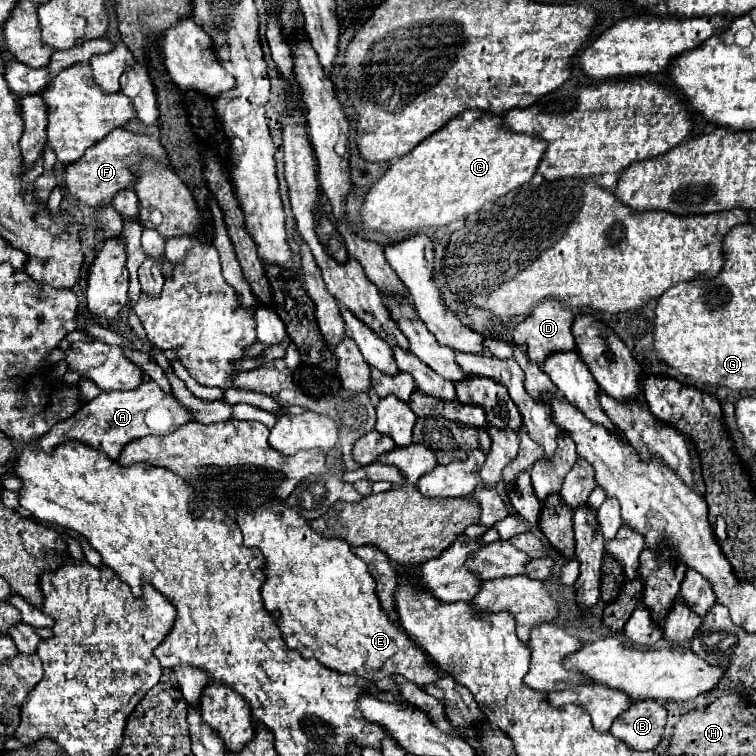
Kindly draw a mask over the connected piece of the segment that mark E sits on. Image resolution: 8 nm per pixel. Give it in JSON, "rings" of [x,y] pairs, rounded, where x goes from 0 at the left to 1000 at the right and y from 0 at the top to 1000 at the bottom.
{"rings":[[[368,660],[333,676],[328,676],[328,671],[315,671],[312,692],[323,708],[323,721],[341,724],[352,739],[352,769],[347,774],[349,803],[365,813],[365,824],[384,858],[392,858],[402,872],[418,872],[447,890],[463,890],[489,901],[495,911],[488,918],[515,930],[522,929],[528,918],[522,903],[526,893],[553,909],[563,909],[582,898],[582,885],[577,877],[569,874],[550,848],[545,848],[505,806],[497,790],[495,763],[489,761],[484,745],[468,734],[466,724],[455,713],[418,705],[392,671],[381,671]]]}

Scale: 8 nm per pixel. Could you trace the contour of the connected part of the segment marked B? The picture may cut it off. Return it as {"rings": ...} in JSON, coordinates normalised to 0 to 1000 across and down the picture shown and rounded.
{"rings":[[[862,925],[852,930],[836,930],[833,938],[812,954],[810,972],[831,983],[841,993],[865,991],[876,975],[884,951],[884,938]]]}

